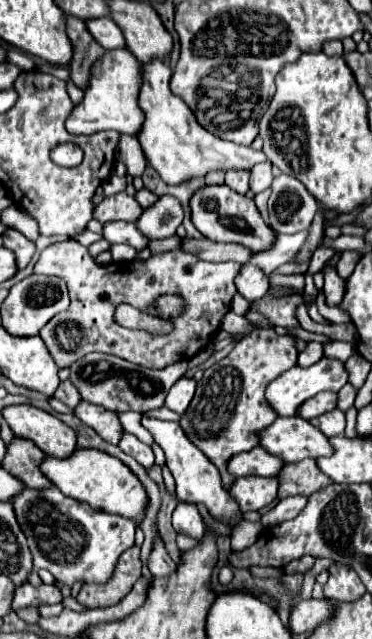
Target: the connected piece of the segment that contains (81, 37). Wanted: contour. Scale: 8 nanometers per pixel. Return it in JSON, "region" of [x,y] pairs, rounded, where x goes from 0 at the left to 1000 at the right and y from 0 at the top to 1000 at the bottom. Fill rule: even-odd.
{"region":[[[180,27],[180,55],[196,67],[196,92],[185,99],[191,108],[191,127],[212,136],[212,139],[234,139],[239,136],[239,121],[245,121],[245,105],[255,102],[261,92],[272,92],[288,77],[277,77],[250,55],[239,52],[228,33],[202,30],[202,27]]]}

